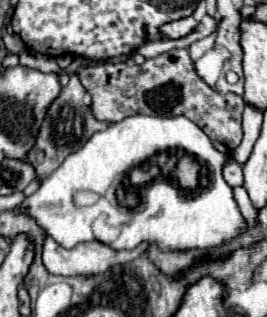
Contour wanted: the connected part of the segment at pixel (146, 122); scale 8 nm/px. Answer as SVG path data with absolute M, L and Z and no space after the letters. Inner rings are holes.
M131 115L93 133L79 151L71 153L47 179L43 179L41 187L27 197L19 209L35 217L45 233L65 249L83 241L101 241L111 249L135 249L143 241L153 241L161 251L213 249L247 233L247 223L233 199L233 189L221 175L223 165L231 159L233 157L227 153L217 151L203 129L187 117ZM167 149L183 149L195 155L197 163L207 167L207 185L197 185L195 191L183 193L177 181L159 177L153 179L147 189L139 189L139 207L129 209L119 205L115 189L131 167ZM85 191L97 193L95 203L77 205L75 195Z

